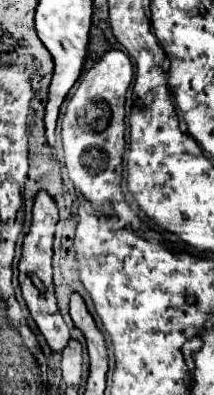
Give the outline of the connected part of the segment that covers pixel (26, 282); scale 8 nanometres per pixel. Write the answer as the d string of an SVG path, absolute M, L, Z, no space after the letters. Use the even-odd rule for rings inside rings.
M39 191L35 197L35 205L33 205L31 229L23 241L23 253L21 253L21 261L19 261L19 285L23 291L23 299L31 311L33 321L37 323L41 335L45 337L45 341L49 343L49 347L55 353L61 353L67 347L71 333L69 333L69 327L65 325L65 321L57 309L53 281L51 281L51 257L53 257L51 247L53 247L53 233L55 233L57 221L59 221L59 215L57 215L55 199L49 197L45 191Z

